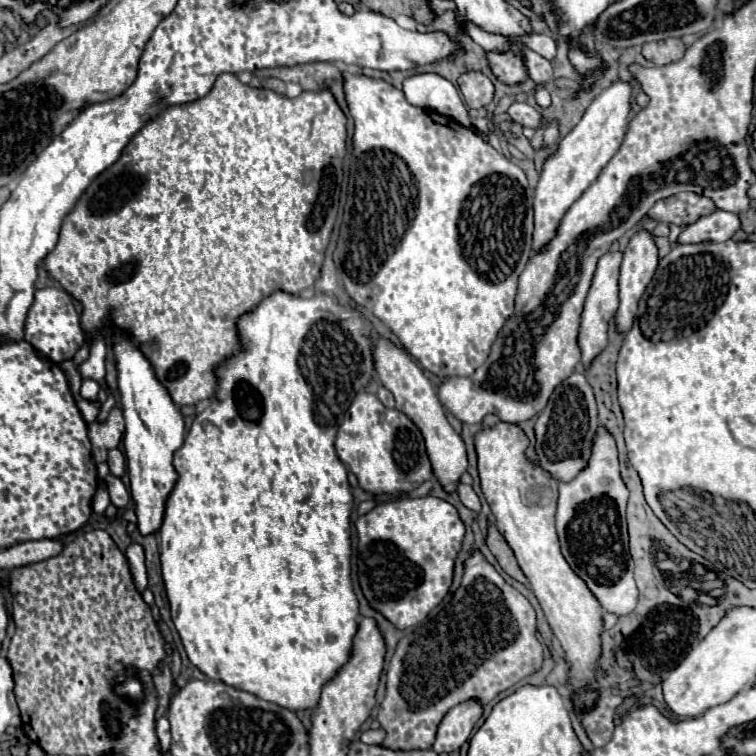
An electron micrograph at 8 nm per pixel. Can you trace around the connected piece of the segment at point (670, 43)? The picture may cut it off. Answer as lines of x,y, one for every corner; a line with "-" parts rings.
667,38
667,40
661,40
661,42
645,44
643,46
643,56
657,66
665,66
665,64
681,60
685,50
687,48
679,38

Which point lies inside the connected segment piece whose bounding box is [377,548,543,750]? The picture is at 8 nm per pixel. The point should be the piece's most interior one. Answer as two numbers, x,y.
484,641

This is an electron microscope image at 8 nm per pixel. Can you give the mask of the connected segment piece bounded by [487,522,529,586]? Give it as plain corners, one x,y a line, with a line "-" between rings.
489,522
487,546
489,546
489,550
495,554
495,558
497,558
499,566
503,568
503,572
505,572
505,574
509,574
509,576
511,576
511,578
515,578
517,582
521,582
521,584
529,586
529,582
527,582
525,574
521,572
521,568
519,568
519,564
517,564
517,560
515,560
513,550
509,548
509,544
505,542
505,538
501,536
501,532
495,528
495,524
493,524
493,522

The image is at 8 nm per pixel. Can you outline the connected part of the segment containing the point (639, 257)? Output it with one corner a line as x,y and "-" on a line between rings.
645,228
637,230
623,252
621,276
619,276
619,310
615,314
617,330
627,332
637,312
637,302
651,282
659,256
653,234

